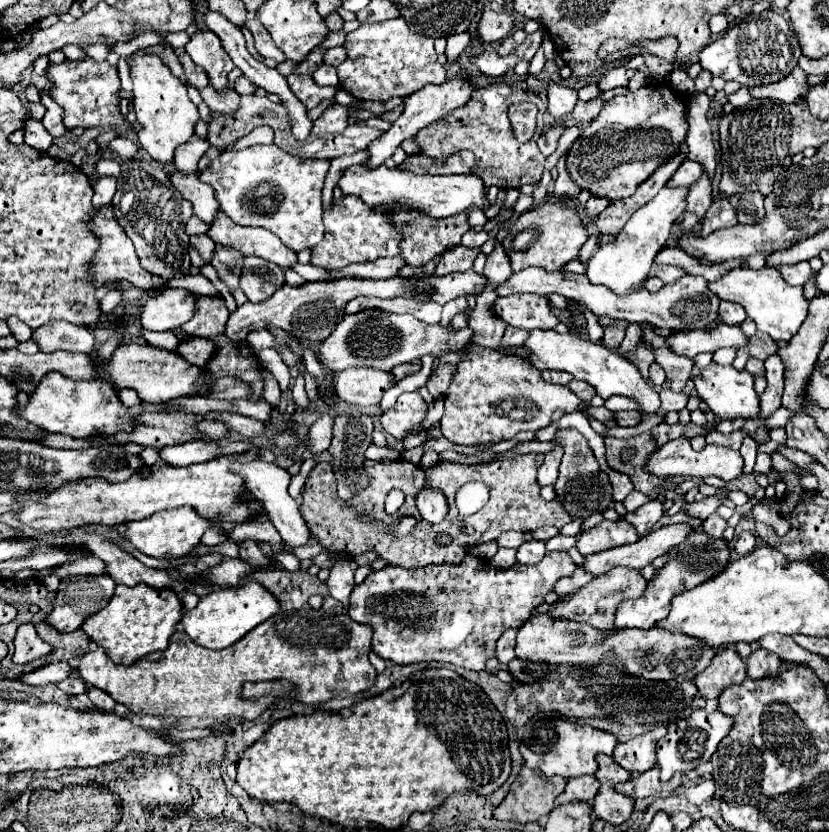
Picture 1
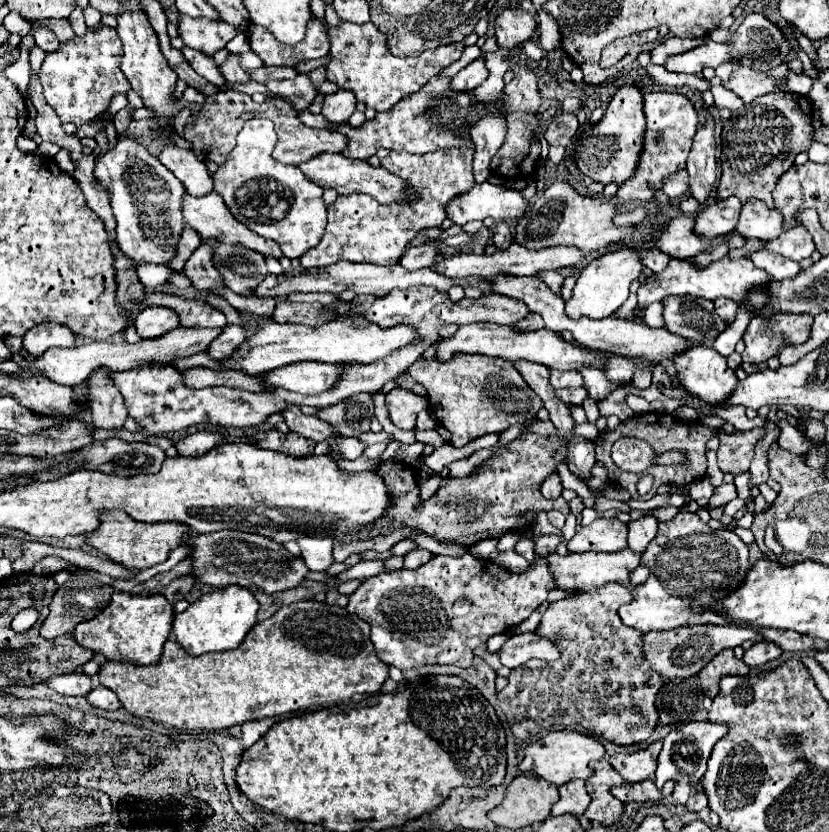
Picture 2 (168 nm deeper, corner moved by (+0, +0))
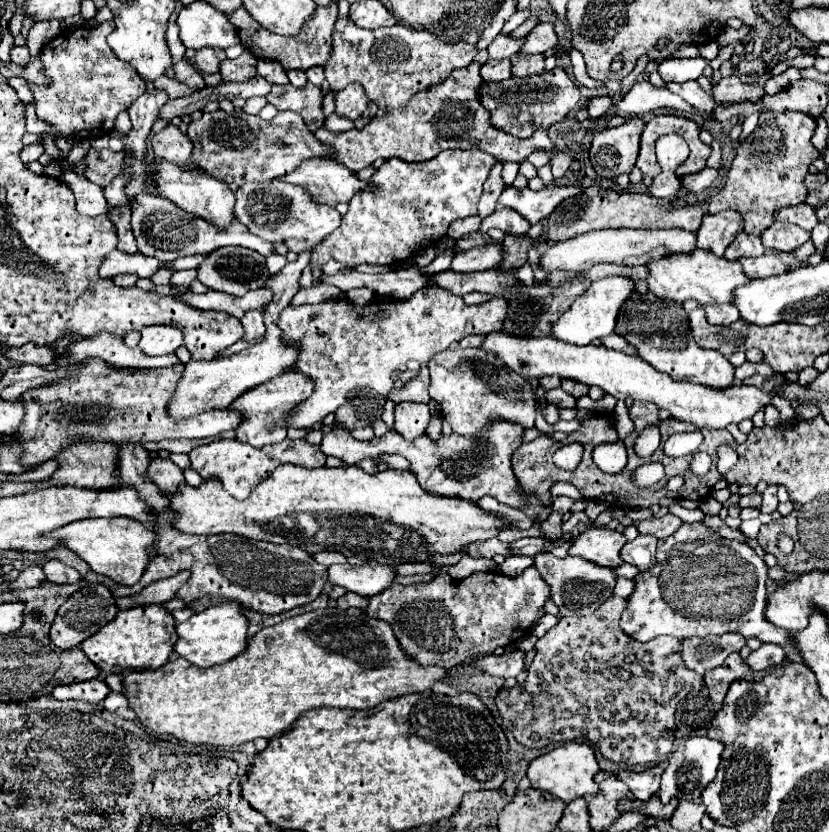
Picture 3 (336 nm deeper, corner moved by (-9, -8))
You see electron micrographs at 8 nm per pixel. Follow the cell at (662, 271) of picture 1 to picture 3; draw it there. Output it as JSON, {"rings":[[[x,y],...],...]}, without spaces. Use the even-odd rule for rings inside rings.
{"rings":[[[742,232],[742,234],[736,236],[736,240],[728,246],[728,250],[726,250],[724,256],[726,256],[728,260],[738,260],[738,258],[744,258],[744,256],[760,256],[760,254],[764,254],[764,246],[762,246],[760,238]]]}

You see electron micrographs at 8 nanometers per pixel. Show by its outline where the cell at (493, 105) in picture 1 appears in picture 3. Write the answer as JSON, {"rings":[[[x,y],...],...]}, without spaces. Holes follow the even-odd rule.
{"rings":[[[514,54],[510,57],[512,74],[518,78],[544,72],[544,54]]]}

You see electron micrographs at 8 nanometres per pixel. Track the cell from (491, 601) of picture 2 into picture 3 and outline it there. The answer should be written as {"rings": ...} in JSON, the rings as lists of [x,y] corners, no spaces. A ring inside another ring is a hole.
{"rings":[[[534,566],[516,578],[482,572],[464,580],[452,580],[448,574],[438,574],[428,584],[394,584],[382,594],[372,596],[366,614],[386,620],[394,628],[400,646],[420,664],[452,670],[474,654],[492,654],[498,646],[508,646],[526,636],[530,626],[544,616],[544,602],[548,598],[548,584]]]}

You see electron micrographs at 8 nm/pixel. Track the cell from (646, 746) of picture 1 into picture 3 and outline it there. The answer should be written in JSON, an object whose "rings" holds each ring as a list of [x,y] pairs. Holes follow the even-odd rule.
{"rings":[[[660,762],[654,768],[644,770],[644,772],[618,772],[618,780],[628,784],[628,788],[636,800],[644,802],[658,792],[660,776],[662,776],[664,768],[666,768],[666,762]]]}

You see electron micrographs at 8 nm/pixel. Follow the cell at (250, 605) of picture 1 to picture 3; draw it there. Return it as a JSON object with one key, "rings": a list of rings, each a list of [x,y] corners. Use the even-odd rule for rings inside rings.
{"rings":[[[224,600],[202,612],[196,612],[192,618],[176,626],[178,642],[174,644],[174,652],[200,668],[224,664],[246,648],[246,630],[248,620],[240,614],[240,606],[232,600]]]}

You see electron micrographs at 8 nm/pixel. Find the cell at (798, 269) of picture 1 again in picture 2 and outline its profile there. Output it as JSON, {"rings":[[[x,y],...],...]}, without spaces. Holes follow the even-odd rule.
{"rings":[[[755,252],[755,256],[751,258],[753,264],[765,272],[769,272],[775,280],[785,280],[785,278],[791,278],[791,276],[797,276],[801,272],[801,266],[799,262],[793,262],[793,260],[787,260],[779,254],[773,254],[773,252]]]}

